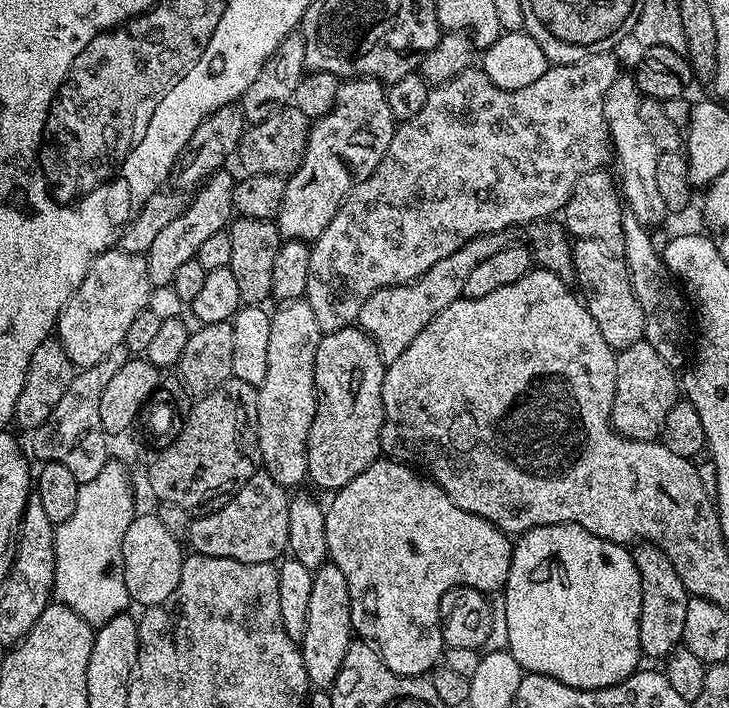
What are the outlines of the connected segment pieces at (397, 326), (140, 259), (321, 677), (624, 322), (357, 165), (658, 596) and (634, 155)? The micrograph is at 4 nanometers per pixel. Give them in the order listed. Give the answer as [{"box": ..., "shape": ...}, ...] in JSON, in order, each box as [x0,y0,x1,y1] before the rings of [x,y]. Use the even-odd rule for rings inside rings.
[{"box":[356,235,501,365],"shape":[[[499,235],[479,236],[454,250],[454,254],[442,258],[442,262],[434,262],[434,266],[430,266],[426,274],[422,274],[412,283],[396,284],[393,288],[378,288],[374,294],[370,294],[370,298],[366,298],[366,302],[362,302],[356,324],[376,344],[385,365],[392,364],[394,358],[398,358],[398,354],[402,354],[402,350],[406,350],[406,346],[410,346],[410,342],[414,342],[414,338],[422,334],[424,327],[442,310],[446,310],[446,306],[450,306],[450,302],[464,296],[470,270],[474,270],[478,262],[490,258],[490,254],[494,254],[501,247]]]},{"box":[55,246,152,369],"shape":[[[113,246],[107,252],[99,252],[92,259],[86,278],[82,278],[76,292],[68,299],[56,319],[55,335],[72,365],[77,369],[94,366],[94,362],[102,362],[102,358],[106,358],[106,354],[110,354],[114,346],[123,344],[126,330],[130,330],[130,322],[134,322],[134,318],[138,318],[138,314],[142,314],[142,310],[148,307],[148,297],[152,290],[152,283],[146,274],[146,255],[124,252],[119,246]]]},{"box":[299,563,352,689],"shape":[[[327,563],[312,573],[314,586],[310,590],[310,610],[306,614],[306,634],[299,641],[302,662],[306,666],[308,683],[313,689],[331,689],[338,670],[342,670],[342,658],[352,645],[352,599],[350,586],[346,586],[346,577],[334,563]]]},{"box":[572,240,644,350],"shape":[[[576,240],[572,245],[572,276],[580,299],[590,310],[590,318],[594,318],[602,338],[606,338],[606,346],[619,350],[644,339],[642,306],[638,306],[628,266],[621,257],[593,240]]]},{"box":[278,78,398,242],"shape":[[[348,78],[343,81],[336,95],[336,105],[328,111],[328,113],[319,120],[315,121],[308,129],[308,145],[304,151],[302,162],[297,166],[296,171],[287,177],[284,186],[284,197],[282,198],[282,206],[280,207],[280,215],[278,217],[278,227],[281,237],[284,240],[303,240],[305,242],[314,242],[326,230],[326,226],[330,226],[330,222],[334,218],[334,214],[338,214],[338,210],[344,205],[344,200],[352,193],[354,181],[359,182],[370,178],[370,174],[374,174],[374,170],[378,166],[378,162],[382,162],[382,158],[386,154],[386,150],[390,146],[390,138],[394,138],[398,121],[390,114],[390,102],[385,85],[381,81],[371,78]]]},{"box":[632,542,690,662],"shape":[[[640,542],[635,545],[632,557],[642,578],[642,614],[638,626],[640,651],[645,657],[653,656],[660,662],[681,647],[686,626],[686,606],[690,597],[686,586],[682,586],[682,578],[678,578],[678,570],[674,570],[674,562],[670,562],[662,550]]]},{"box":[604,74,669,226],"shape":[[[621,74],[604,96],[604,117],[614,160],[620,163],[618,187],[623,203],[627,211],[632,212],[634,218],[638,218],[640,224],[653,226],[652,224],[662,223],[669,213],[666,202],[662,202],[662,194],[658,194],[658,158],[661,153],[654,146],[654,138],[650,138],[650,133],[642,122],[641,99],[642,93],[635,79],[631,75]]]}]

